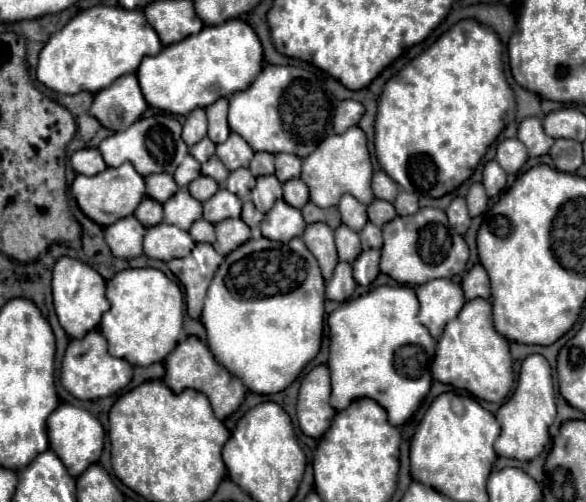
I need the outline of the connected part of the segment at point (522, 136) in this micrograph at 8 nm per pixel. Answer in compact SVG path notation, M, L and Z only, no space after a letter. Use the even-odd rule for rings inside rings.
M525 118L519 124L519 140L527 146L529 156L543 156L553 146L553 138L545 134L539 118Z

